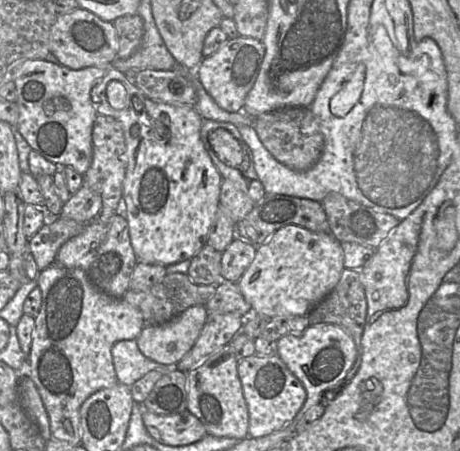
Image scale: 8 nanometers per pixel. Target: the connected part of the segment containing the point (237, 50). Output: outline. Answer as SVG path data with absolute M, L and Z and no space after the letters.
M239 36L229 38L214 54L203 58L196 68L199 81L223 109L242 112L245 99L252 89L265 55L262 40Z

